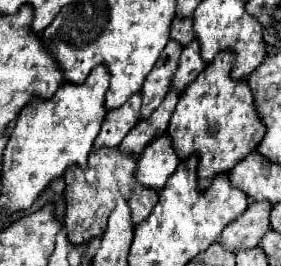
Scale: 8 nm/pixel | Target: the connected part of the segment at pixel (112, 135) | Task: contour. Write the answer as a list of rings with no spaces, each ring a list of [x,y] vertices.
[[[133,95],[123,107],[113,109],[107,113],[107,119],[103,119],[103,127],[95,139],[95,149],[99,147],[117,147],[125,135],[135,127],[141,107],[141,95]]]

